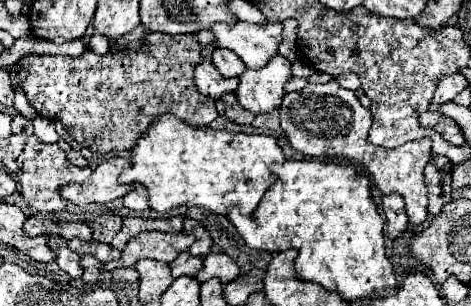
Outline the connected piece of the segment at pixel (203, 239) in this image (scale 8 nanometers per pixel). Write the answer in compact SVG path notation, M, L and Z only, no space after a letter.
M195 225L193 227L193 233L195 233L195 239L197 241L189 247L189 253L203 259L209 253L209 249L211 249L211 237L209 237L209 233L201 225Z

